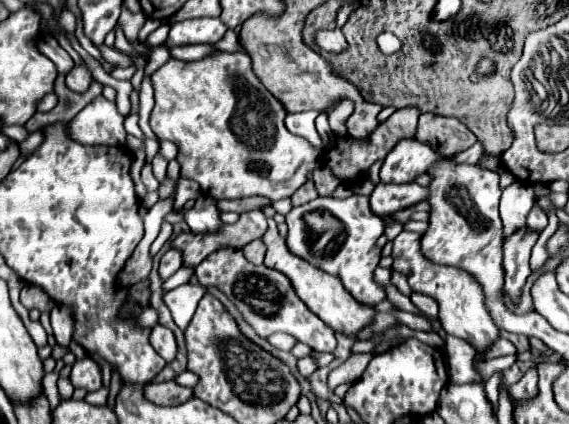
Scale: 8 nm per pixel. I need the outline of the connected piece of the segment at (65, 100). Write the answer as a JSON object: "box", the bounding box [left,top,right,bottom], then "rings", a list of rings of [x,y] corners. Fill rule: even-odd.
{"box":[25,76,103,132],"rings":[[[57,76],[57,80],[55,80],[55,94],[59,98],[57,106],[51,112],[45,112],[45,114],[35,112],[31,116],[31,120],[25,124],[25,128],[29,132],[35,132],[41,126],[51,124],[51,122],[61,122],[61,120],[69,122],[69,120],[73,120],[75,114],[79,114],[93,98],[97,98],[101,94],[101,88],[103,88],[103,84],[91,84],[91,88],[87,92],[77,94],[77,92],[71,92],[65,86],[65,78],[63,76]]]}

